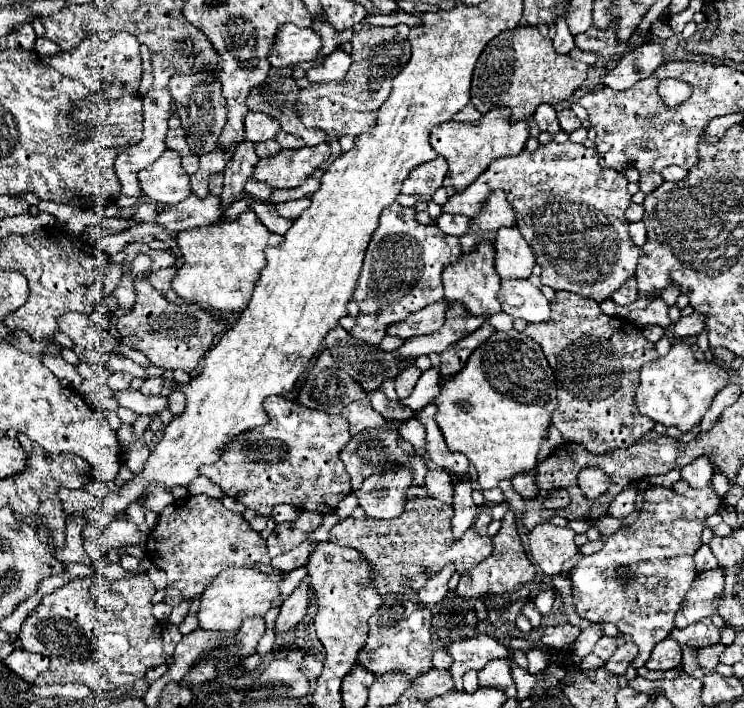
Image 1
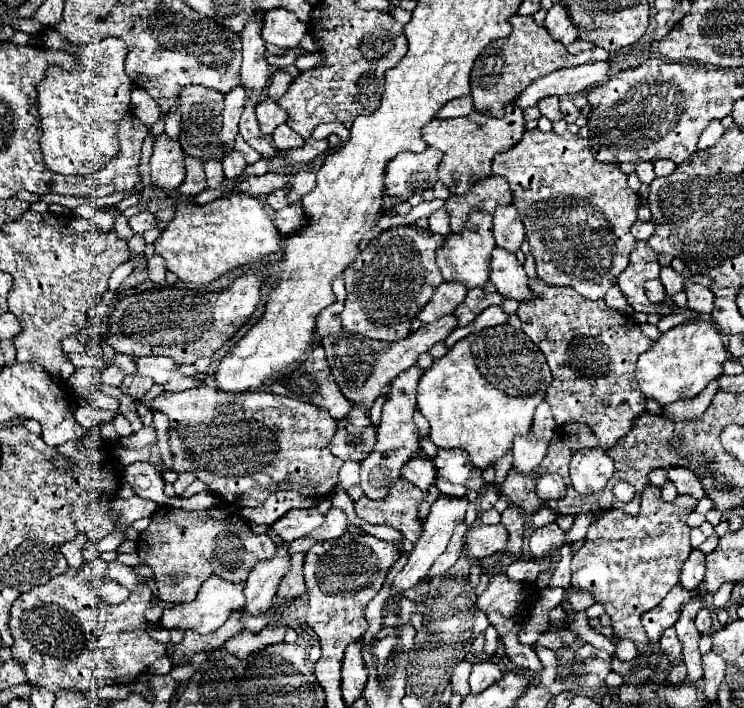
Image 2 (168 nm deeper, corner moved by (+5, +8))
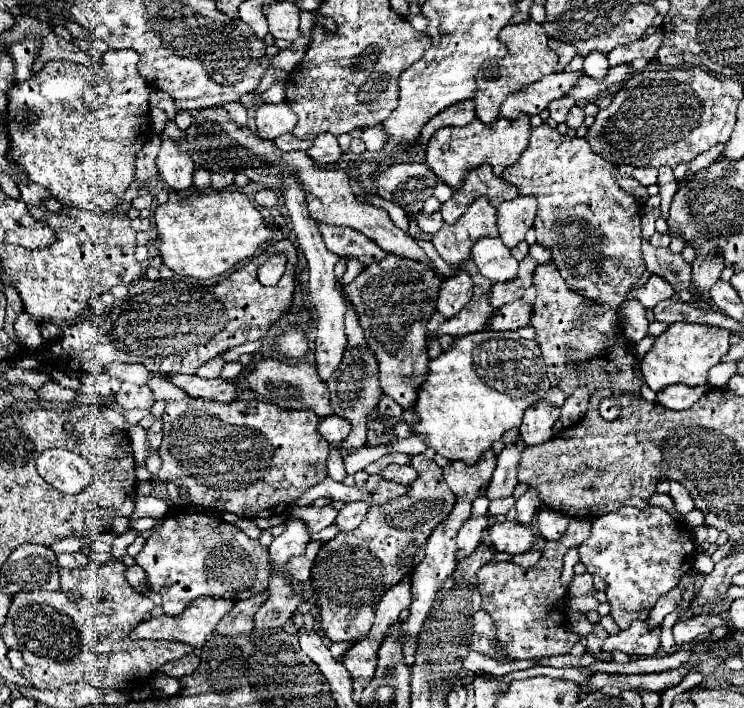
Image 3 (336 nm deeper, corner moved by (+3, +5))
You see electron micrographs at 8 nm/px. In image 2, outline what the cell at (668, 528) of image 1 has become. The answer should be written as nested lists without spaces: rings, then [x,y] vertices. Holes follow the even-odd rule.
[[[647,485],[641,495],[641,511],[635,517],[625,515],[617,509],[607,511],[601,519],[593,521],[593,525],[587,531],[585,543],[571,559],[571,565],[573,565],[571,589],[591,593],[595,601],[601,603],[605,611],[613,617],[615,635],[631,639],[637,645],[639,653],[647,651],[651,645],[649,639],[645,637],[645,631],[641,629],[641,615],[657,607],[663,601],[663,597],[669,593],[669,589],[677,585],[677,577],[681,575],[681,565],[685,557],[691,553],[691,545],[689,545],[691,527],[685,523],[685,519],[689,513],[693,513],[697,503],[699,501],[695,497],[681,497],[681,495],[677,495],[675,501],[667,503],[663,501],[659,487]]]

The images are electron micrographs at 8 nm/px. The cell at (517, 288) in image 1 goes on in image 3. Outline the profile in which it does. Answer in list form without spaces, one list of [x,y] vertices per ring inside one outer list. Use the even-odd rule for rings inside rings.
[[[485,238],[473,244],[471,260],[479,272],[493,282],[507,282],[517,276],[517,260],[499,238]]]

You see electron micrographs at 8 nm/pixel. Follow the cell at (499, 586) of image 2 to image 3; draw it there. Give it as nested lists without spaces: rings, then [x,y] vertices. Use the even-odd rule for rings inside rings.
[[[569,518],[569,528],[563,538],[547,541],[541,560],[531,568],[519,568],[513,562],[489,562],[477,572],[481,608],[493,618],[497,636],[495,650],[503,652],[509,660],[533,660],[543,656],[567,654],[579,634],[569,630],[567,622],[567,586],[561,584],[563,556],[569,548],[577,548],[589,536],[591,522]],[[523,626],[523,632],[517,632]]]

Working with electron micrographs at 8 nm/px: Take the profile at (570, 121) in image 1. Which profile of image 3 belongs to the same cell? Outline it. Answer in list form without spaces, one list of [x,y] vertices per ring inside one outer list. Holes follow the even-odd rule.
[[[573,106],[571,112],[569,112],[569,116],[567,116],[567,122],[565,122],[565,124],[567,124],[569,128],[577,130],[577,128],[583,124],[583,118],[585,118],[583,108],[581,108],[581,106]]]

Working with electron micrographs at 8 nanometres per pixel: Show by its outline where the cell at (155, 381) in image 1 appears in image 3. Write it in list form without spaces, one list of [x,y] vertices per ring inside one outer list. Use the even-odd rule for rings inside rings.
[[[123,382],[119,392],[115,394],[115,402],[119,408],[131,410],[131,408],[151,408],[155,398],[149,386],[137,386],[137,384]]]

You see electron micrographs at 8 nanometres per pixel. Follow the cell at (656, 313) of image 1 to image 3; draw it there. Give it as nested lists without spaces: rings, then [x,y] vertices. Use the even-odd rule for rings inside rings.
[[[653,274],[645,284],[641,284],[641,286],[637,288],[637,294],[635,294],[635,296],[637,296],[637,300],[639,300],[645,308],[655,308],[659,302],[673,298],[673,294],[675,294],[673,286],[671,286],[665,278]]]

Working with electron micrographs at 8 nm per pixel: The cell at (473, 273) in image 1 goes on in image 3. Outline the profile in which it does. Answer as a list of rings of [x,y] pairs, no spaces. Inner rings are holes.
[[[479,196],[471,202],[467,212],[451,226],[443,226],[433,234],[433,246],[447,264],[457,264],[469,260],[471,248],[481,238],[497,238],[495,226],[495,206],[487,196]]]

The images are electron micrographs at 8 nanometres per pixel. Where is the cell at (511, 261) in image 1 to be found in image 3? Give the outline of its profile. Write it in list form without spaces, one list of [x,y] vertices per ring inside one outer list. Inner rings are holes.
[[[517,196],[497,208],[497,230],[507,248],[515,248],[533,226],[537,212],[535,196]]]

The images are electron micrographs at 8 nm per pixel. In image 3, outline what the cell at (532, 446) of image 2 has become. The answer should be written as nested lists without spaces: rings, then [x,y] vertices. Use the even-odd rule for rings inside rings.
[[[549,388],[547,394],[531,404],[523,416],[521,438],[527,446],[539,446],[553,438],[553,424],[561,414],[561,406],[565,402],[565,394],[559,388]]]

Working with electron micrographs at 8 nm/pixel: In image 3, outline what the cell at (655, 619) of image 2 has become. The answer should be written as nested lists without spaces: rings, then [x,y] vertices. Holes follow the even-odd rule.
[[[635,620],[627,630],[621,630],[615,636],[607,636],[601,650],[603,652],[615,652],[621,650],[629,656],[651,656],[659,648],[659,636],[661,630],[649,630],[649,626],[643,620]]]

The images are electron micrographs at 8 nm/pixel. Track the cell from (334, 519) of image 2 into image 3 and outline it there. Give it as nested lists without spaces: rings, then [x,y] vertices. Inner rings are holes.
[[[351,502],[351,504],[345,504],[341,510],[339,510],[339,516],[335,520],[335,524],[341,528],[341,532],[349,532],[349,530],[355,530],[361,520],[365,518],[369,506],[365,502]]]

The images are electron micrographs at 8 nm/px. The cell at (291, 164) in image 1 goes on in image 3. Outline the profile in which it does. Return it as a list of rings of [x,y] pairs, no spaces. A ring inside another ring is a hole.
[[[319,134],[313,142],[313,146],[307,150],[307,154],[317,164],[333,164],[341,158],[343,150],[341,150],[341,146],[333,134]]]

